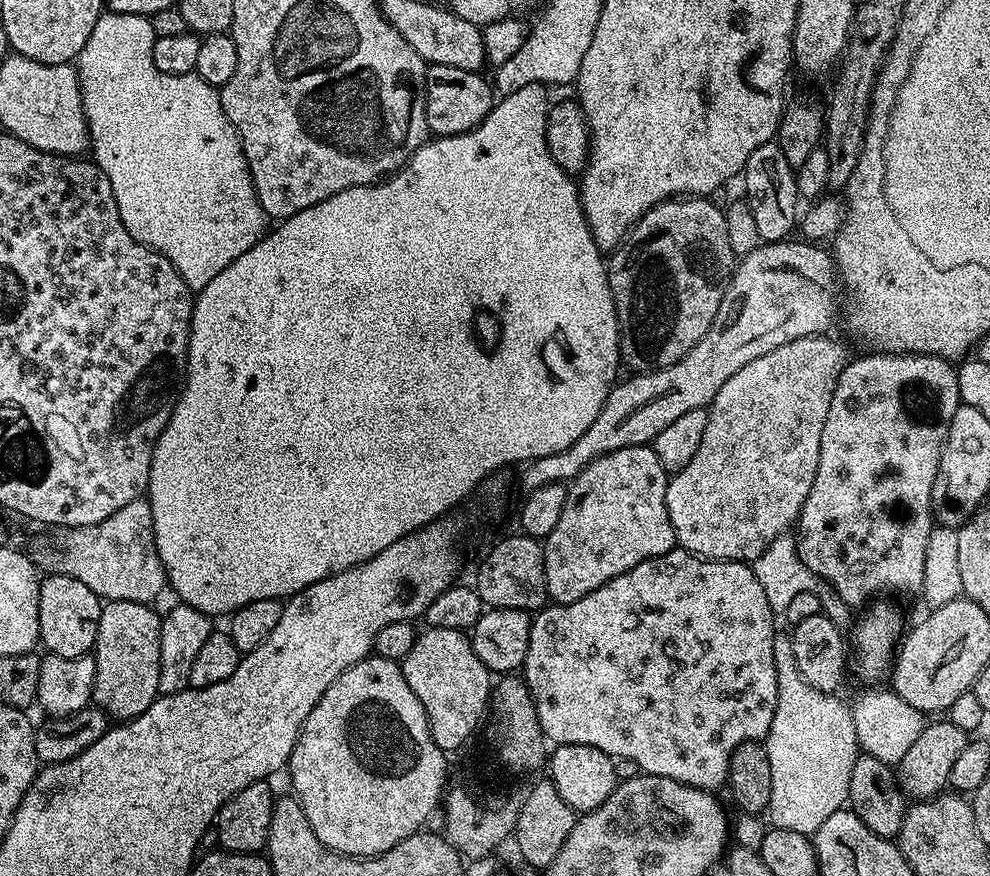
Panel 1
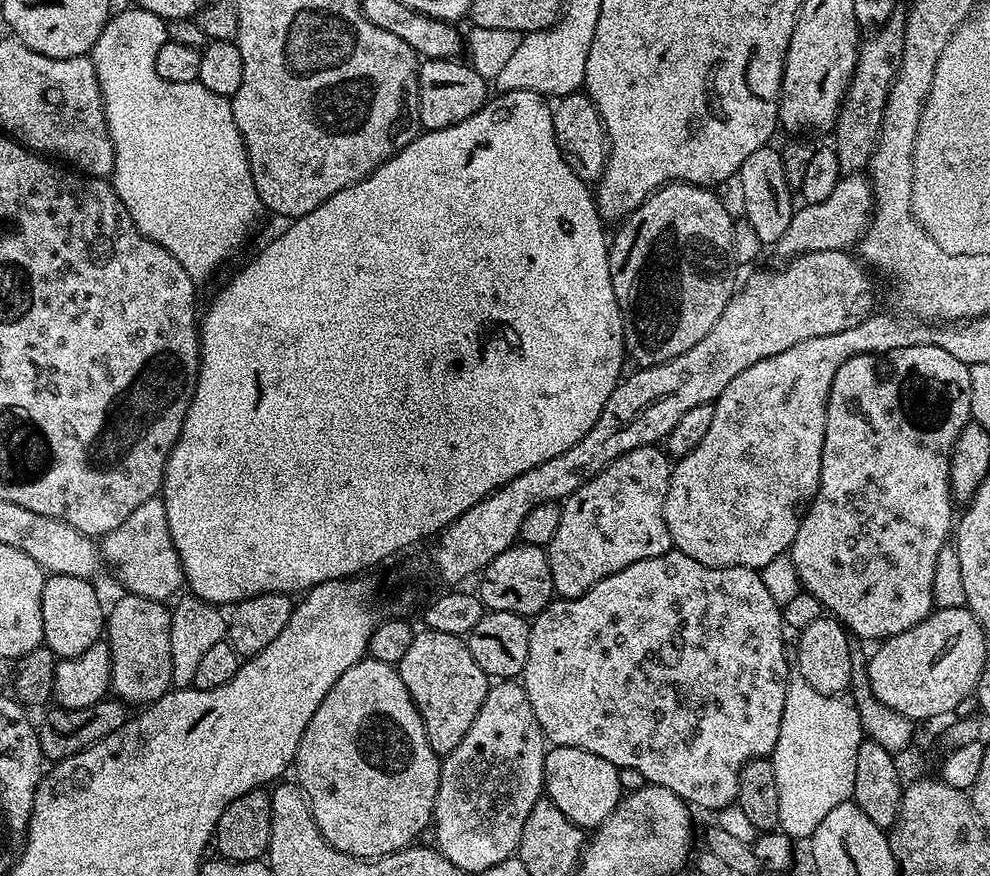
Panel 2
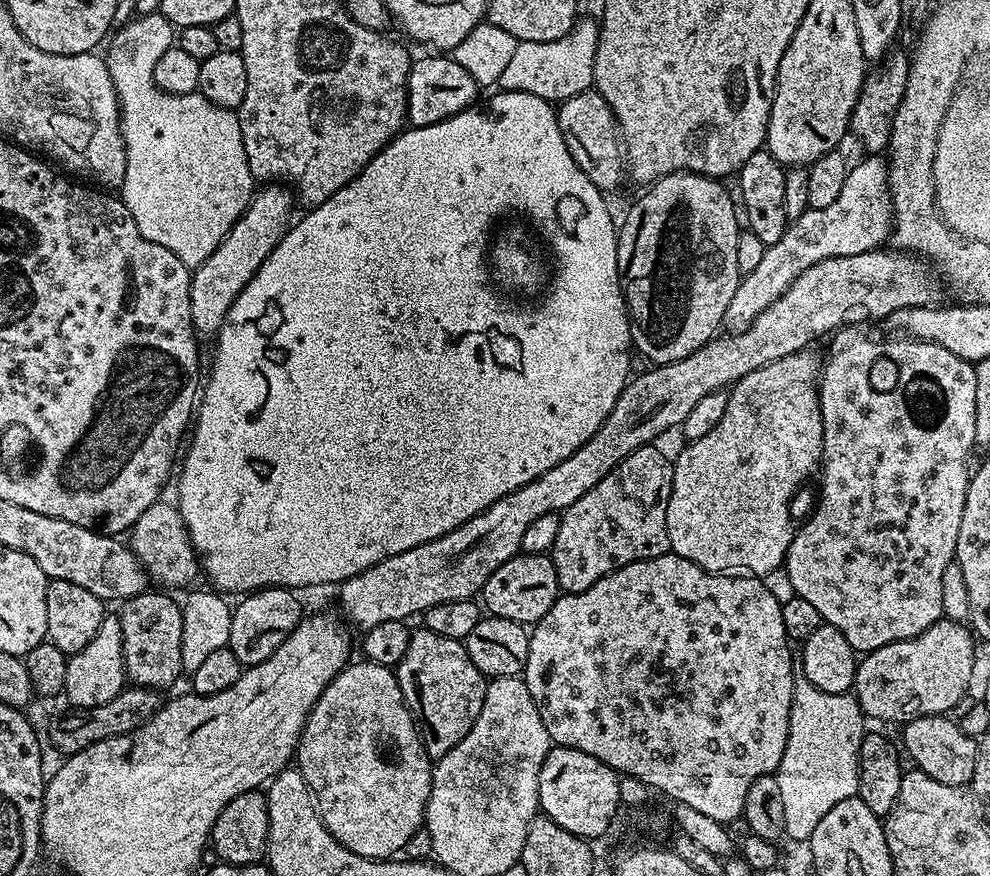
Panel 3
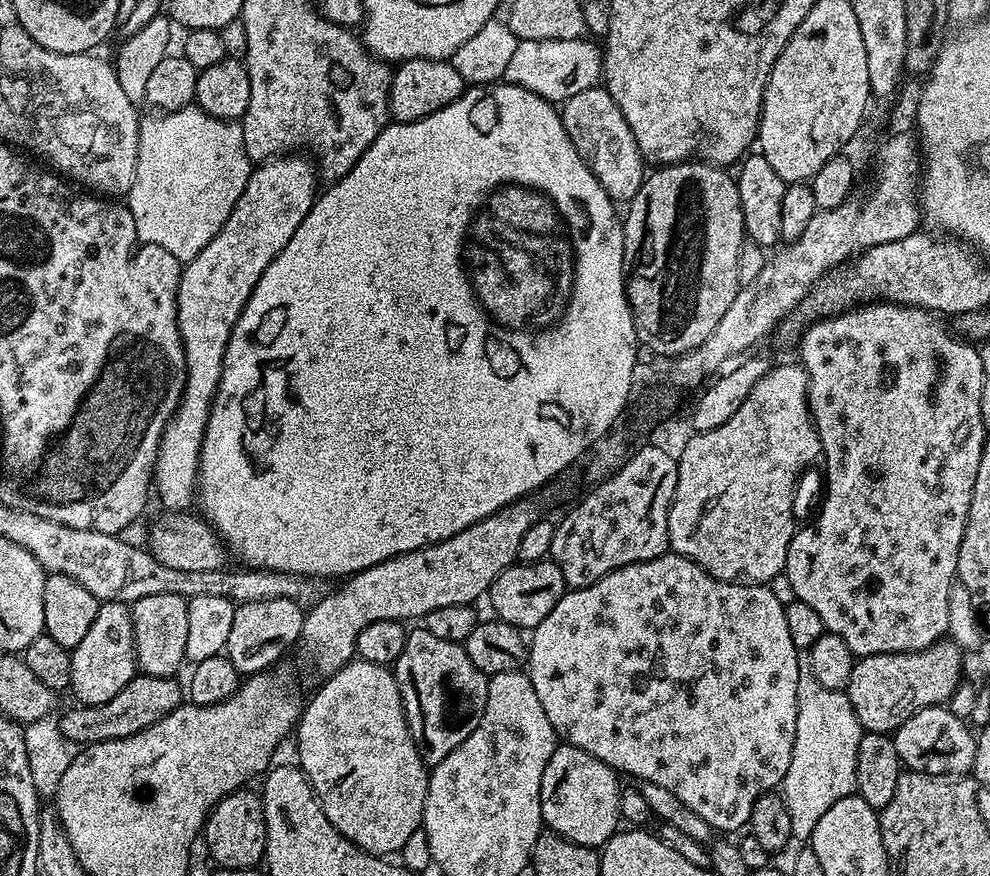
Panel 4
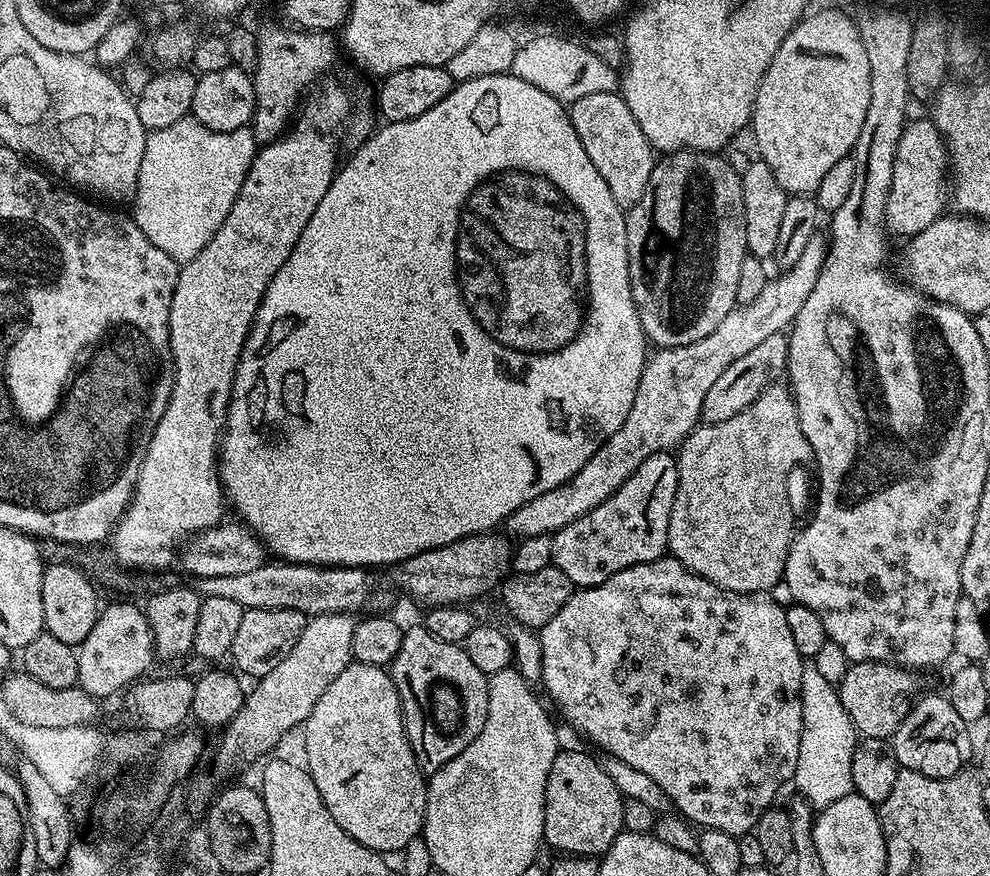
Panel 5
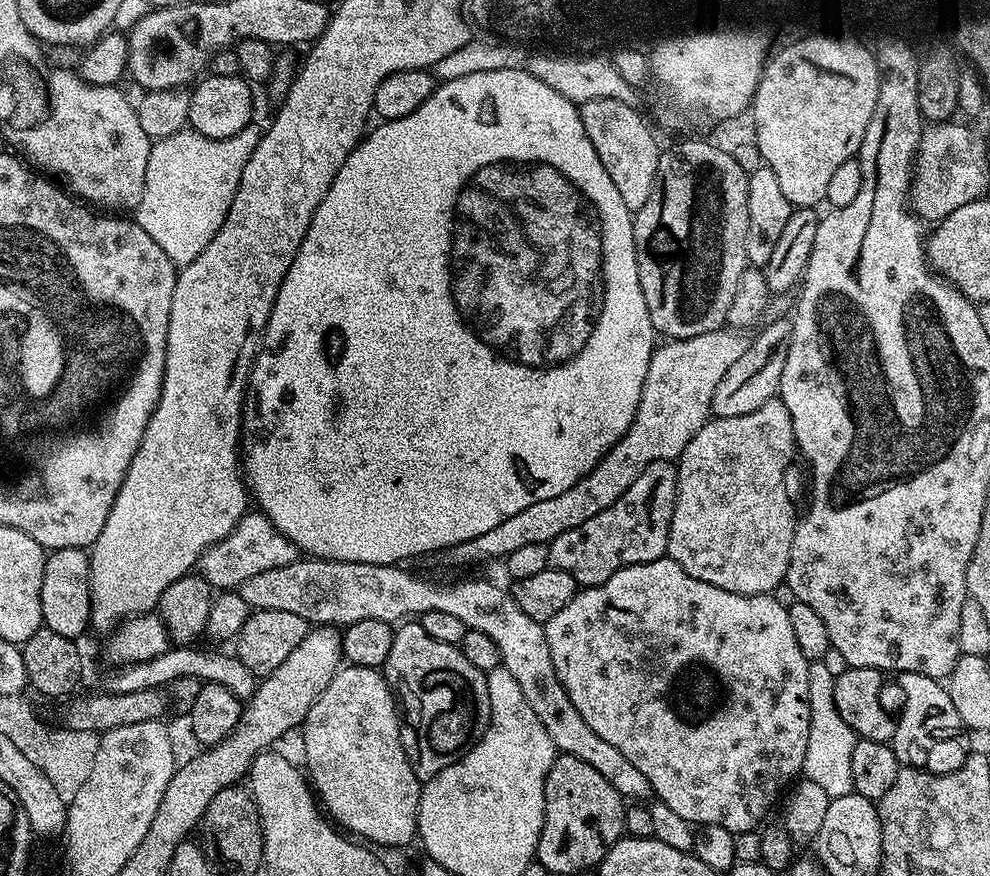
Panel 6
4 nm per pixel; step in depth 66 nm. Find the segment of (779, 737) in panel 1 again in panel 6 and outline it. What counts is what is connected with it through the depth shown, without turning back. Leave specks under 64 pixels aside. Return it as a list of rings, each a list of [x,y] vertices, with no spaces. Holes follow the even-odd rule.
[[[813,660],[808,665],[810,674],[810,738],[806,742],[806,758],[803,775],[810,782],[822,786],[829,798],[845,796],[853,792],[854,774],[850,774],[850,766],[857,742],[855,730],[842,722],[842,714],[838,714],[838,706],[834,706],[834,686],[836,676],[826,670],[823,660]]]

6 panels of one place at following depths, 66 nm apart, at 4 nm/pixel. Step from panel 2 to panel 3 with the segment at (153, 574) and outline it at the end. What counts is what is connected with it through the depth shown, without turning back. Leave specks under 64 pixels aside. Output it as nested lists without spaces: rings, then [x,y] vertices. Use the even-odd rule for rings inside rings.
[[[157,502],[151,504],[138,522],[130,529],[130,547],[140,563],[143,564],[145,572],[153,581],[161,580],[163,587],[168,590],[180,588],[195,578],[196,572],[201,571],[202,564],[198,559],[198,553],[192,547],[192,540],[188,536],[188,527],[182,522],[179,507],[175,503]]]

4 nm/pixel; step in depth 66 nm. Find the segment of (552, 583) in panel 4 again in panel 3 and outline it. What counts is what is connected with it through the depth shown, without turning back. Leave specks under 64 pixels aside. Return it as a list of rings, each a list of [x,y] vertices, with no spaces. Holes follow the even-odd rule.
[[[526,552],[510,558],[510,562],[502,562],[502,566],[486,578],[482,589],[482,608],[487,615],[510,618],[510,622],[531,626],[542,619],[546,610],[550,610],[561,595],[562,589],[551,555]]]

